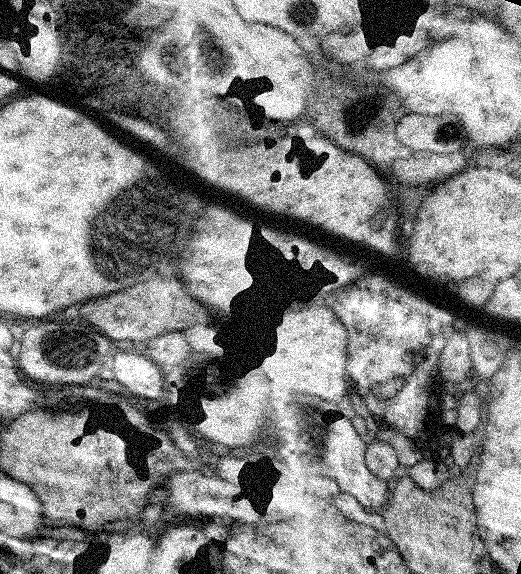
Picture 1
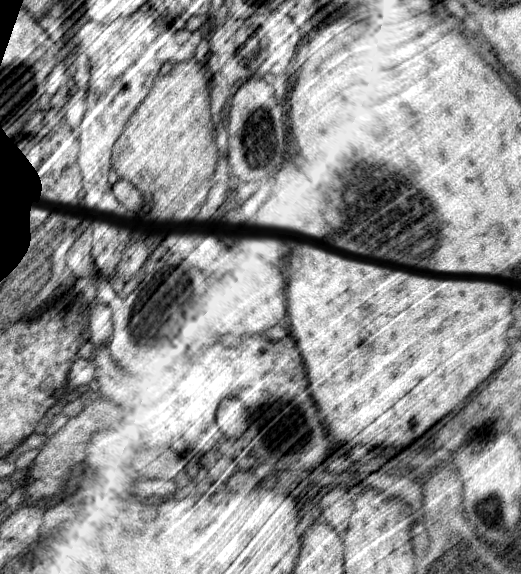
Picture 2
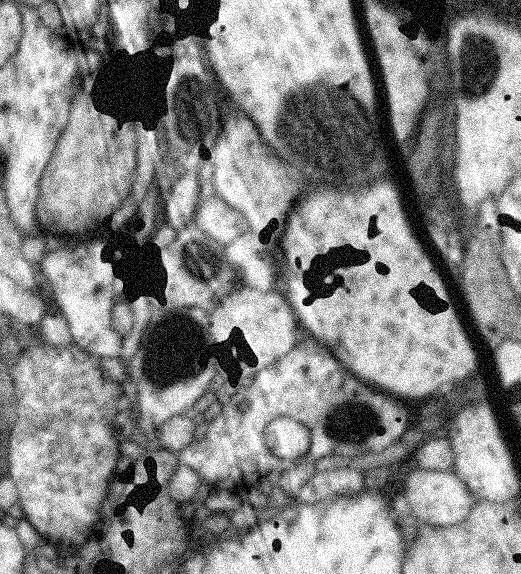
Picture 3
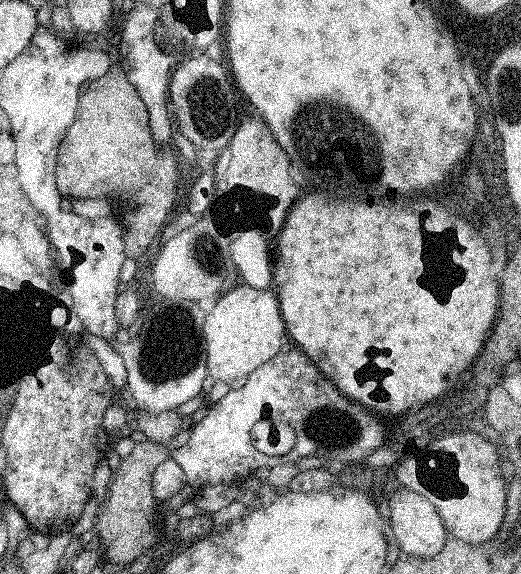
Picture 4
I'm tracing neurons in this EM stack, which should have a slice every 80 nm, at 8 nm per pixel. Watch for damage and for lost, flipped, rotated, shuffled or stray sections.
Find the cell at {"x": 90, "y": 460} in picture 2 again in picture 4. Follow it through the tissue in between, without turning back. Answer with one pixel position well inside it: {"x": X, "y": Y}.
{"x": 168, "y": 479}

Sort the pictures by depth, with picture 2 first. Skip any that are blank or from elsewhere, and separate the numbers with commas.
2, 4, 3, 1

